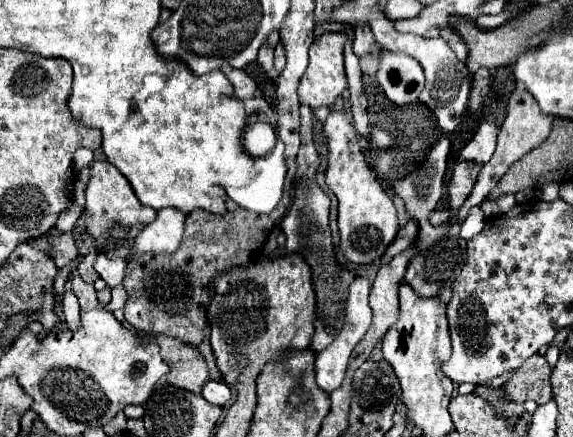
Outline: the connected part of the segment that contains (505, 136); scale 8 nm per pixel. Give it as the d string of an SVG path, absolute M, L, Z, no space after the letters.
M516 89L516 91L512 93L512 97L510 97L508 115L506 115L506 119L504 119L504 123L502 123L502 127L500 127L500 133L498 133L496 151L494 151L490 163L486 163L486 165L482 167L482 171L480 171L480 175L478 175L478 181L476 181L476 185L474 185L470 197L468 197L466 203L460 207L460 211L450 219L450 223L454 223L454 221L460 223L460 221L464 221L466 215L468 215L468 211L470 211L470 207L480 205L480 203L488 197L488 193L494 189L494 185L500 181L500 177L508 171L508 167L510 167L512 163L516 163L522 155L526 155L528 151L532 151L534 147L538 147L538 145L550 135L552 121L554 121L554 117L540 113L536 99L534 99L526 89Z

